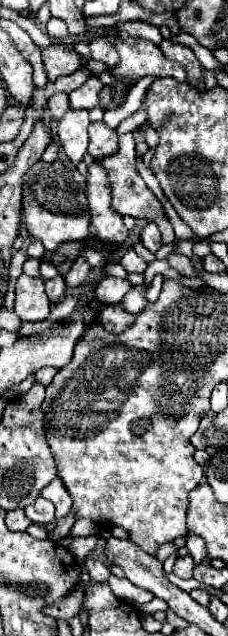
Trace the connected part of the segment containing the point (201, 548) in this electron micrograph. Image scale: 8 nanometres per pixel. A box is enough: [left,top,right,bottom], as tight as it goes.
[186,534,206,564]

